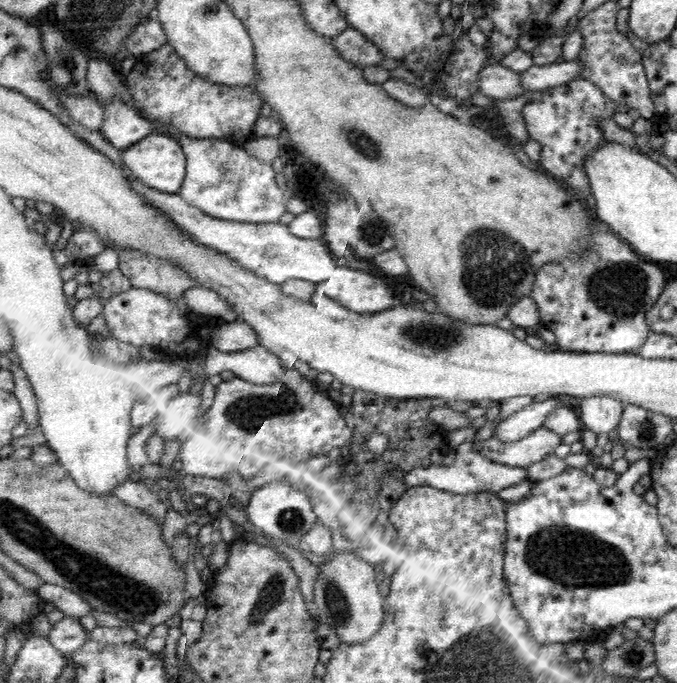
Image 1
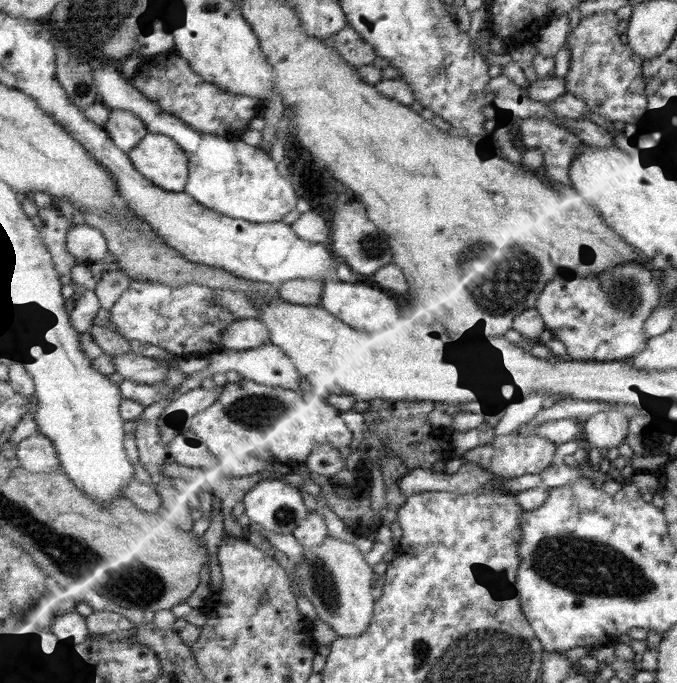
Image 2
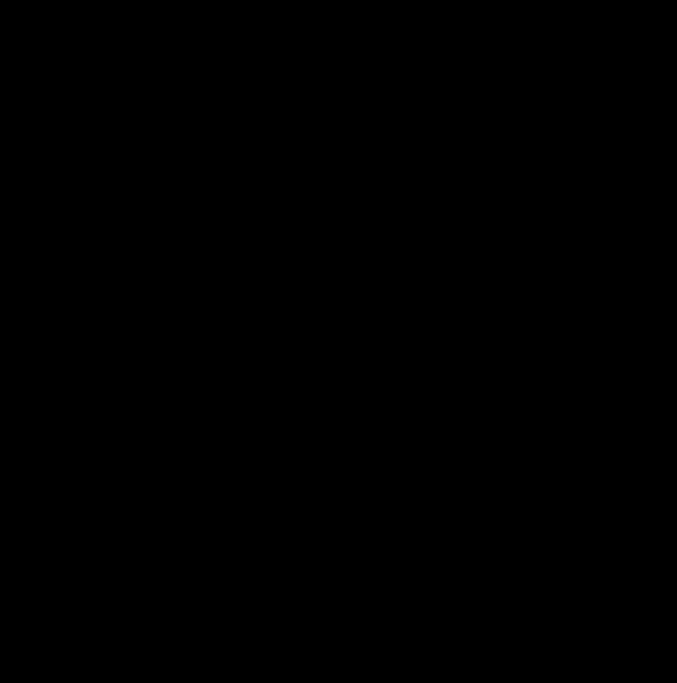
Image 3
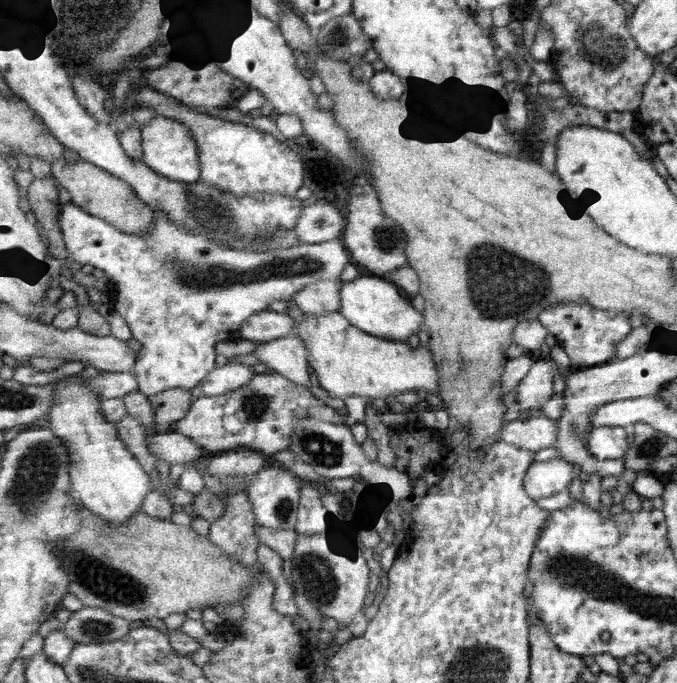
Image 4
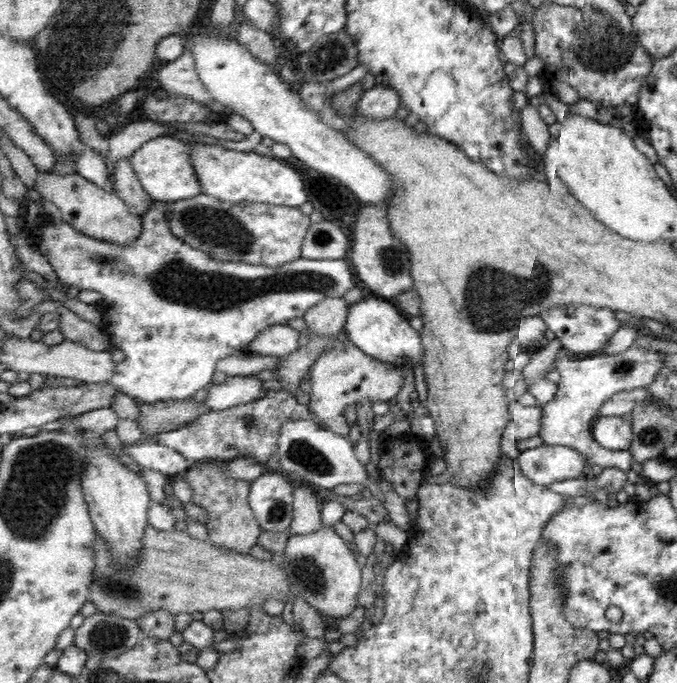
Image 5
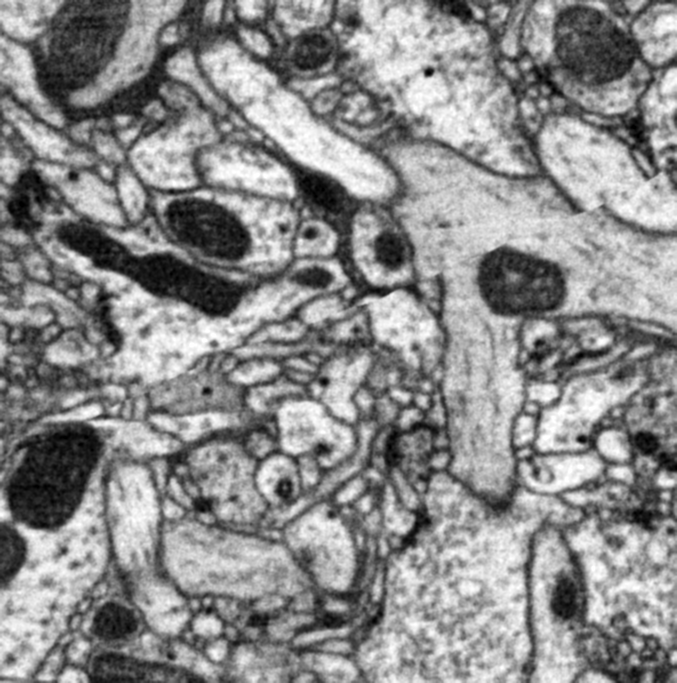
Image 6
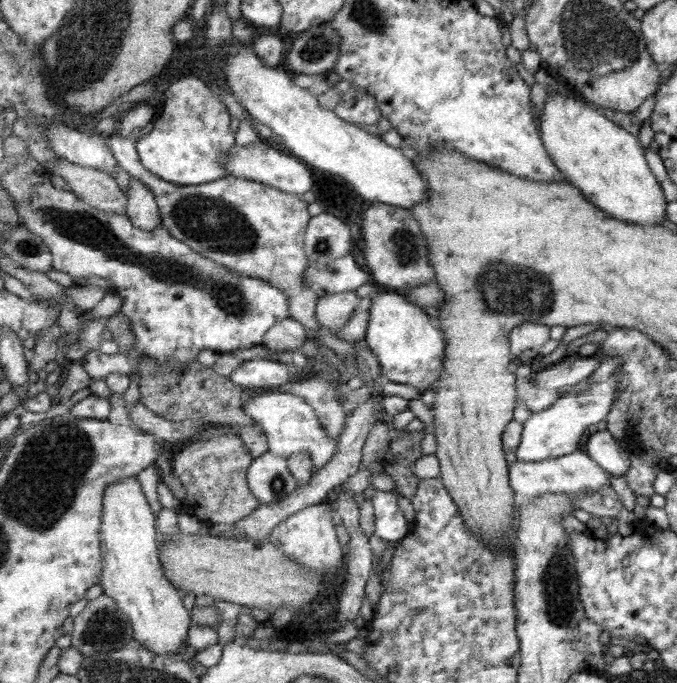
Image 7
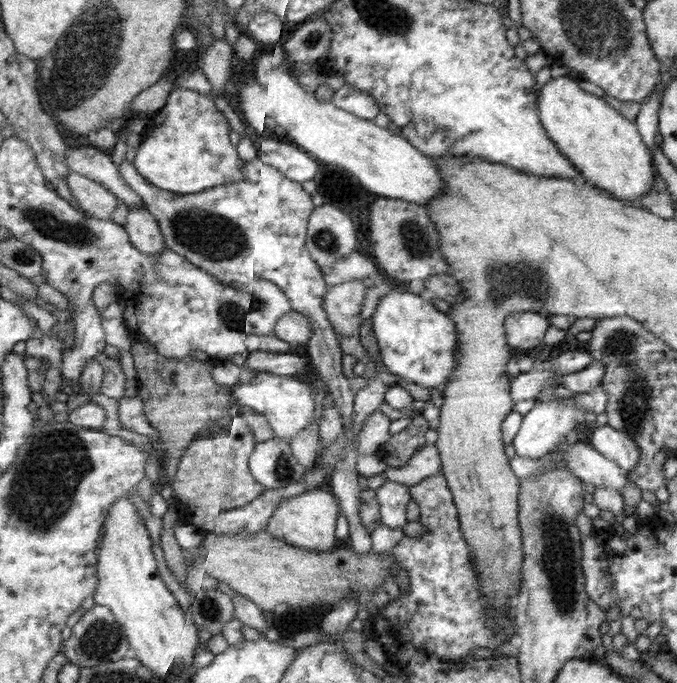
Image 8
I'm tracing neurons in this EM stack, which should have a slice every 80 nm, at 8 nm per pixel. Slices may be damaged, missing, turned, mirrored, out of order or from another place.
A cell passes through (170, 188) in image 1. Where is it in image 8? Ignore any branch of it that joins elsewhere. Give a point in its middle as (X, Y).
(186, 150)

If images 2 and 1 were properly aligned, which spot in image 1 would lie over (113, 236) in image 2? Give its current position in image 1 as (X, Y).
(110, 237)

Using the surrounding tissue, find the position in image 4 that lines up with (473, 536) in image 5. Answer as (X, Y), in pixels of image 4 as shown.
(474, 531)

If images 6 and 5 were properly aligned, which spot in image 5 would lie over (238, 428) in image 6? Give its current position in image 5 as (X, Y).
(232, 445)

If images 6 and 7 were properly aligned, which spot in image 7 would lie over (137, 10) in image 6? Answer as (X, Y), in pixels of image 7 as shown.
(146, 5)

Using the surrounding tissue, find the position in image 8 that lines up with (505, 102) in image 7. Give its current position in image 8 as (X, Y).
(507, 92)

